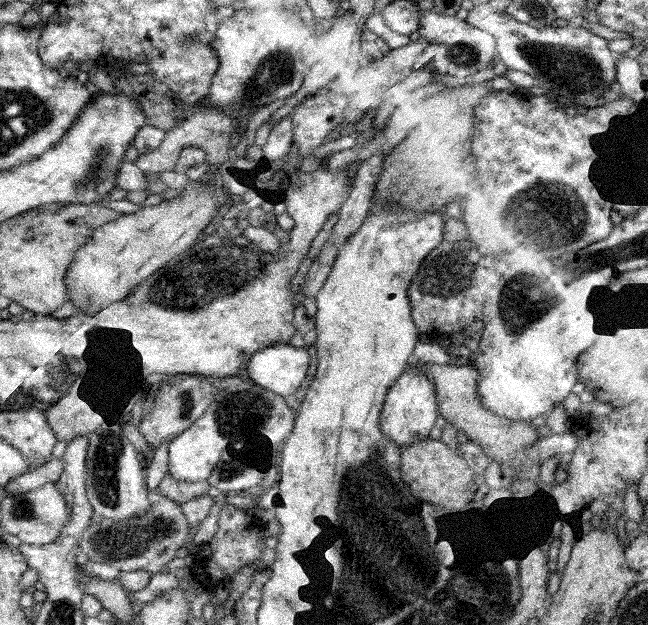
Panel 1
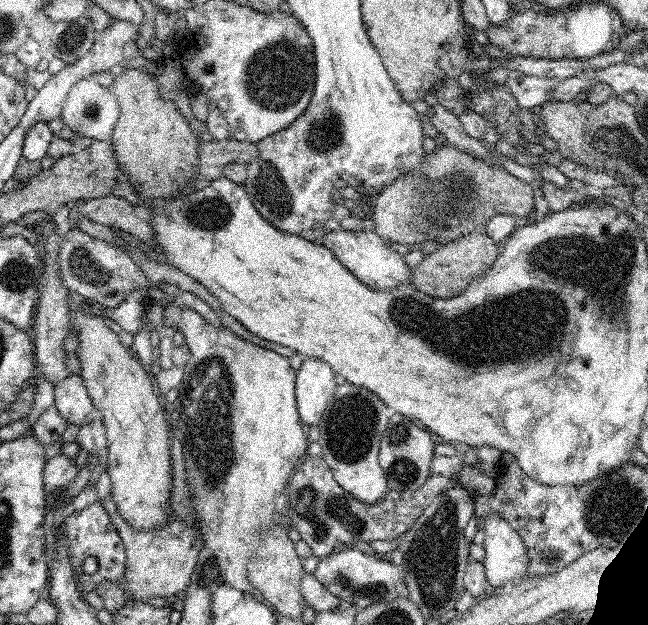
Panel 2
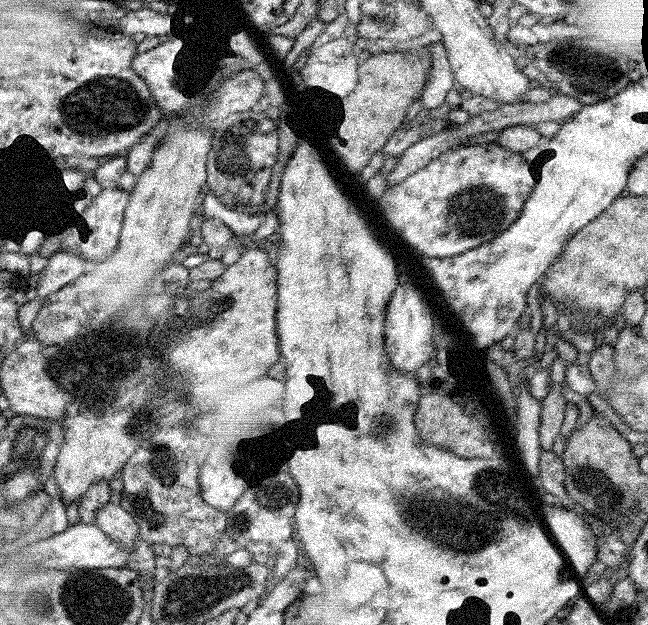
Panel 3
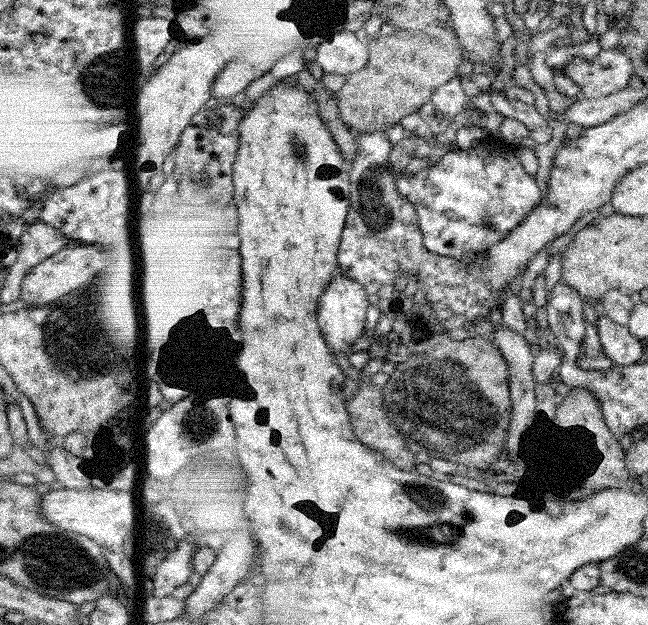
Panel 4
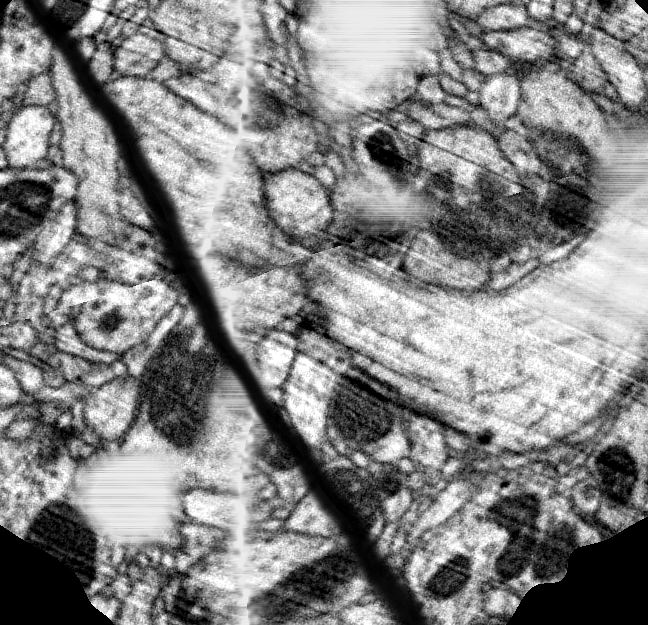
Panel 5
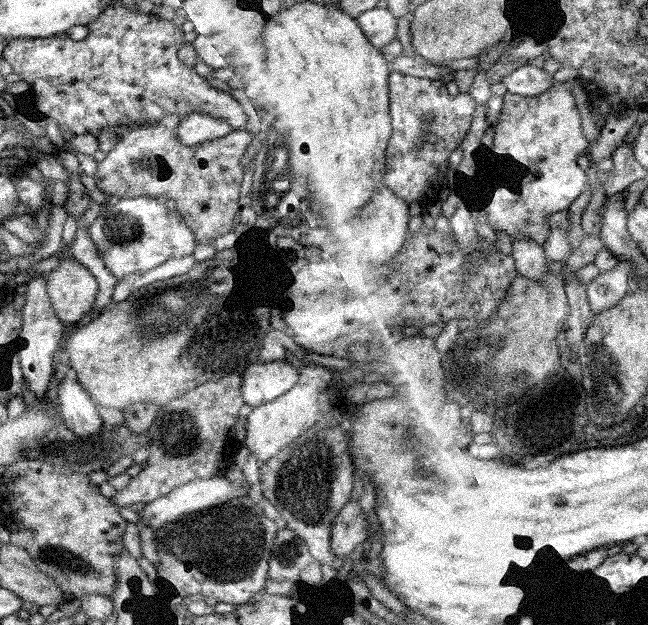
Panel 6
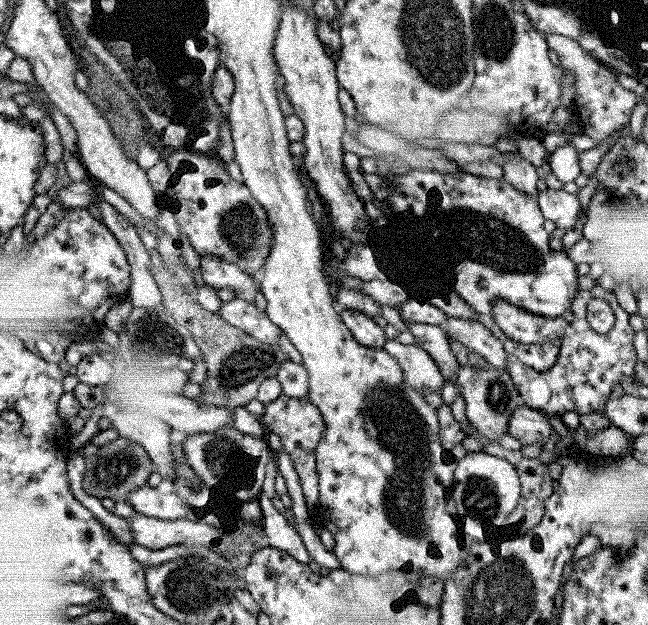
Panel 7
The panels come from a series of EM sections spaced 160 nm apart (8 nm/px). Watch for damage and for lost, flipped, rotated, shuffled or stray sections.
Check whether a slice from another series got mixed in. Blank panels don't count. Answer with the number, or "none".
7

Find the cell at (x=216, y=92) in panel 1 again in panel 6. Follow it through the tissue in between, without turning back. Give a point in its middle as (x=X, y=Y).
(x=206, y=13)

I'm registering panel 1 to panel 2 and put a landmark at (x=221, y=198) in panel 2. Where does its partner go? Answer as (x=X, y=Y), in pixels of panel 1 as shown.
(x=433, y=217)

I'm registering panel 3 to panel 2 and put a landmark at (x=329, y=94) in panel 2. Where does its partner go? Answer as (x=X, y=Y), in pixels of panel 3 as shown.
(x=480, y=260)

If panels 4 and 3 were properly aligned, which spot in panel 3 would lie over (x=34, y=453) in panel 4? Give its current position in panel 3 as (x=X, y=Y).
(x=61, y=490)

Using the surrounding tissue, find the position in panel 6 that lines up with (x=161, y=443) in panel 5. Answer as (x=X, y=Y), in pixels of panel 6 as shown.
(x=100, y=354)

